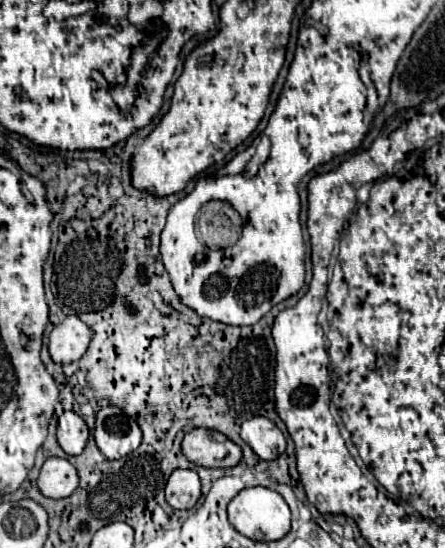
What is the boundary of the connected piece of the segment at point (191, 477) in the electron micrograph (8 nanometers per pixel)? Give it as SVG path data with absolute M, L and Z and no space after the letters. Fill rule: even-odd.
M176 469L166 481L166 501L174 509L192 509L200 497L200 477L190 469Z

